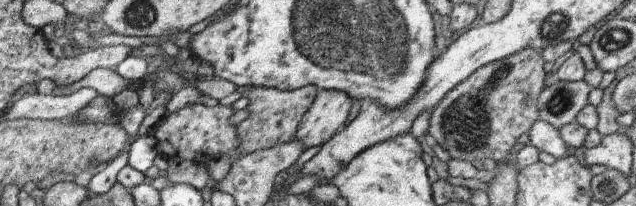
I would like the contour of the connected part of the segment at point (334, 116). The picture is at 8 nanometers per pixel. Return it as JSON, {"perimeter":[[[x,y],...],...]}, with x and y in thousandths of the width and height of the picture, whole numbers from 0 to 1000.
{"perimeter":[[[500,437],[497,485],[492,490],[486,534],[480,544],[473,578],[472,612],[467,617],[461,680],[472,684],[481,728],[492,709],[508,709],[533,641],[533,621],[542,602],[549,544],[552,544],[552,471],[536,442]]]}

